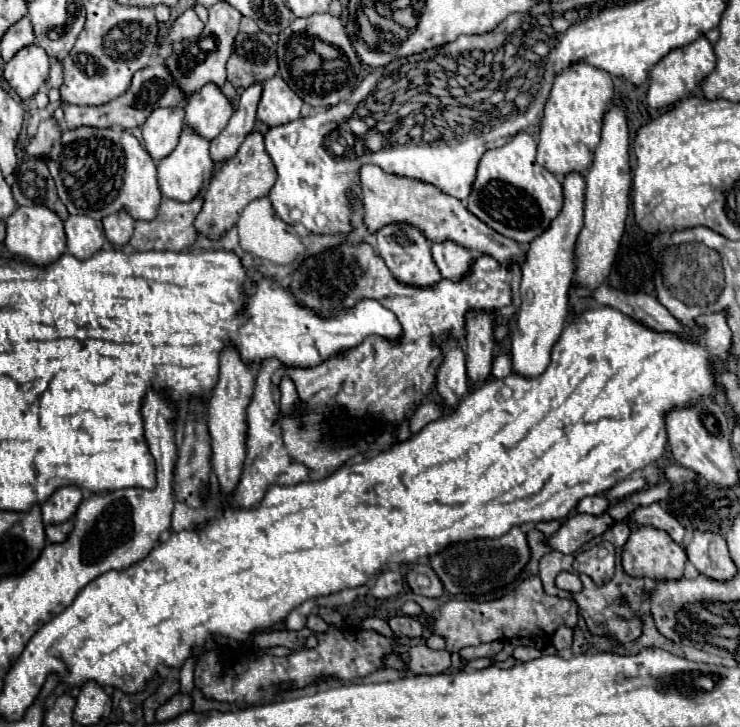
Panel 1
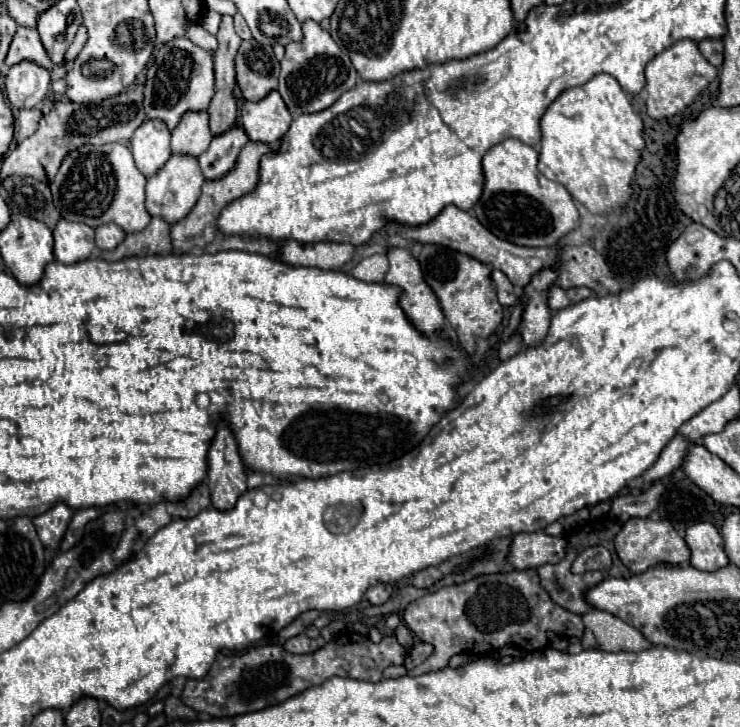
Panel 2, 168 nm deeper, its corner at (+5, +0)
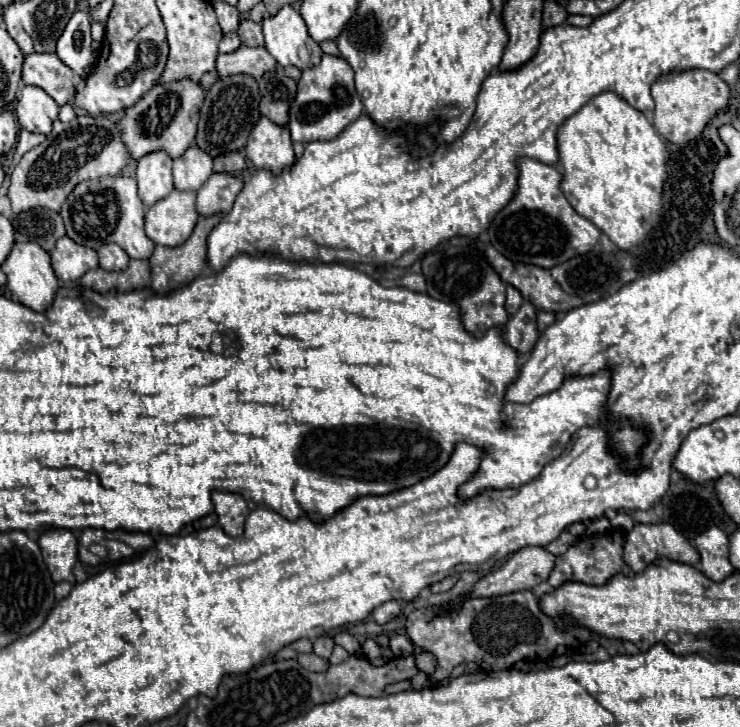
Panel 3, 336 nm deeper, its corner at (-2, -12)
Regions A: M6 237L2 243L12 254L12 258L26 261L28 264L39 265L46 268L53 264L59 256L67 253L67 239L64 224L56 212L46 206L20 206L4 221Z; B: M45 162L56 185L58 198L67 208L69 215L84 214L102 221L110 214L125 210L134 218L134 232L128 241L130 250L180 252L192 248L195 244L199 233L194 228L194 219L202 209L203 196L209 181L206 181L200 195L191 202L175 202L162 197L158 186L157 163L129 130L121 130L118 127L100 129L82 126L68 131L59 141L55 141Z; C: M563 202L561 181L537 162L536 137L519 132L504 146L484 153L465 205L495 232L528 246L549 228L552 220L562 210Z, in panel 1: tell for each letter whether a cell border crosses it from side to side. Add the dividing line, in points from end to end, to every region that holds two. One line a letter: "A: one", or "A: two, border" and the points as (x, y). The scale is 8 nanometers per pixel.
A: one
B: two, border (163, 197), (152, 219), (138, 219), (135, 221)
C: one

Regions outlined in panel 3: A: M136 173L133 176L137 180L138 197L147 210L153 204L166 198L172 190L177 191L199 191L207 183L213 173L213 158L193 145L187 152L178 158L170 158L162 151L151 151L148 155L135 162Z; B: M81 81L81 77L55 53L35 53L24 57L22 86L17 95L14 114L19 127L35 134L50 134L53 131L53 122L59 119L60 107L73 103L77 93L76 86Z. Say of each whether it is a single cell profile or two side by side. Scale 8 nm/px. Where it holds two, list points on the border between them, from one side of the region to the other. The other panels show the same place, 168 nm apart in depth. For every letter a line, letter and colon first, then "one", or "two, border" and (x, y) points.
A: two, border (173, 159), (171, 172), (172, 185), (175, 189)
B: two, border (22, 85), (28, 84), (41, 87), (60, 106)

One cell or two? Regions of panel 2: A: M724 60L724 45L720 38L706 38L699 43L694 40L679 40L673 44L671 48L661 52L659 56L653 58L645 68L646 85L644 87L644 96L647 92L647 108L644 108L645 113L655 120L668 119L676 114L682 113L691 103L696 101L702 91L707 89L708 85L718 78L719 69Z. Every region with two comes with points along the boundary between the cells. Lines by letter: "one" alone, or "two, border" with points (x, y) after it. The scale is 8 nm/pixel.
A: two, border (698, 43), (698, 50), (718, 69)

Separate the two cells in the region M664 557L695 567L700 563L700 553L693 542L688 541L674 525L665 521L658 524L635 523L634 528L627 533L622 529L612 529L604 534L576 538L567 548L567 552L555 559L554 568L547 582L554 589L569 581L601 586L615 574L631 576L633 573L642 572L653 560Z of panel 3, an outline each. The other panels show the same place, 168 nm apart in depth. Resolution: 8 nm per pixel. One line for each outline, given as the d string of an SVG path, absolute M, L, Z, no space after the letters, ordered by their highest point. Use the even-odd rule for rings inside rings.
M635 523L626 533L623 560L633 573L642 572L653 560L664 557L695 567L700 563L700 553L693 542L670 523Z
M612 529L604 534L596 534L576 538L567 548L567 552L555 559L554 568L547 582L556 589L564 582L584 582L594 586L606 584L615 574L633 575L633 571L623 560L623 550L626 533L621 529Z

